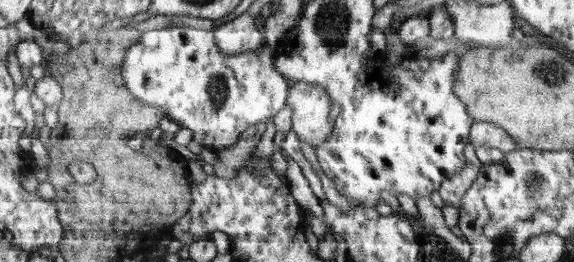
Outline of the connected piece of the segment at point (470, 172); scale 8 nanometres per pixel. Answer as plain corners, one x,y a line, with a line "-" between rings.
469,144
467,146
465,156
468,165
464,167
462,173
447,178
439,190
439,193
445,202
450,202
452,203
452,206
460,208
462,208
462,199
464,198
466,191
474,184
474,181
478,178
478,175
484,166
477,155
477,147
474,146
474,144

